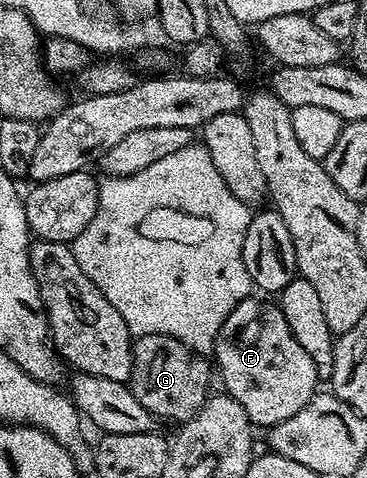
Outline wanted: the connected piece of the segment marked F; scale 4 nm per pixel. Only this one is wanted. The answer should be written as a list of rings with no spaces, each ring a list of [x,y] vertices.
[[[256,296],[245,298],[234,310],[231,316],[223,324],[221,331],[217,333],[215,343],[215,366],[221,369],[221,378],[225,381],[224,393],[234,398],[243,406],[252,425],[259,428],[268,428],[279,424],[283,420],[288,420],[290,416],[295,416],[303,404],[307,404],[313,395],[318,393],[319,379],[315,364],[311,364],[311,356],[295,340],[287,320],[283,316],[280,305],[269,302],[260,302]]]

